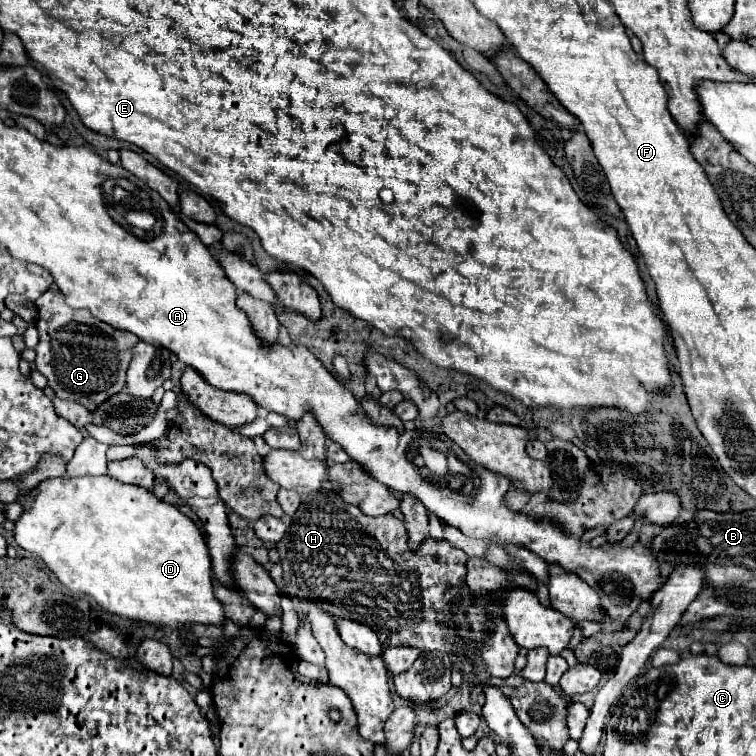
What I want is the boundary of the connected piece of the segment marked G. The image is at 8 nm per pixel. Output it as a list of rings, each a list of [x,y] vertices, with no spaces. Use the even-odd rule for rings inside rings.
[[[48,289],[36,303],[38,319],[40,319],[40,341],[36,345],[36,369],[48,379],[48,387],[54,389],[56,397],[76,401],[84,405],[88,411],[96,411],[106,399],[120,393],[126,383],[126,369],[132,359],[132,347],[136,345],[138,337],[132,337],[132,333],[116,331],[110,325],[104,325],[104,321],[92,317],[92,313],[84,309],[72,309],[64,303],[64,297],[60,291]]]

